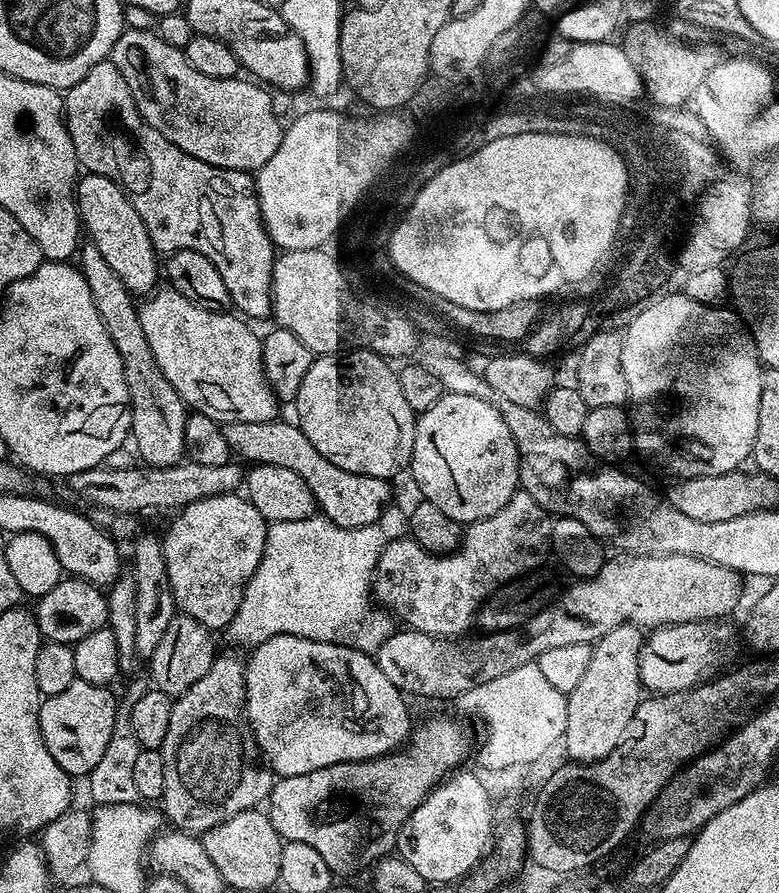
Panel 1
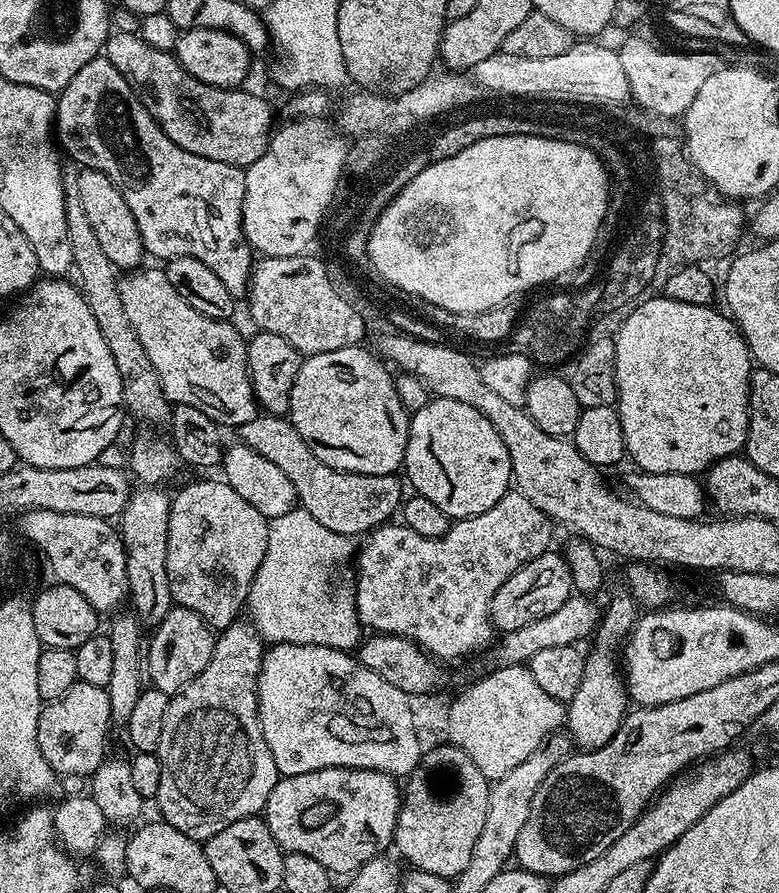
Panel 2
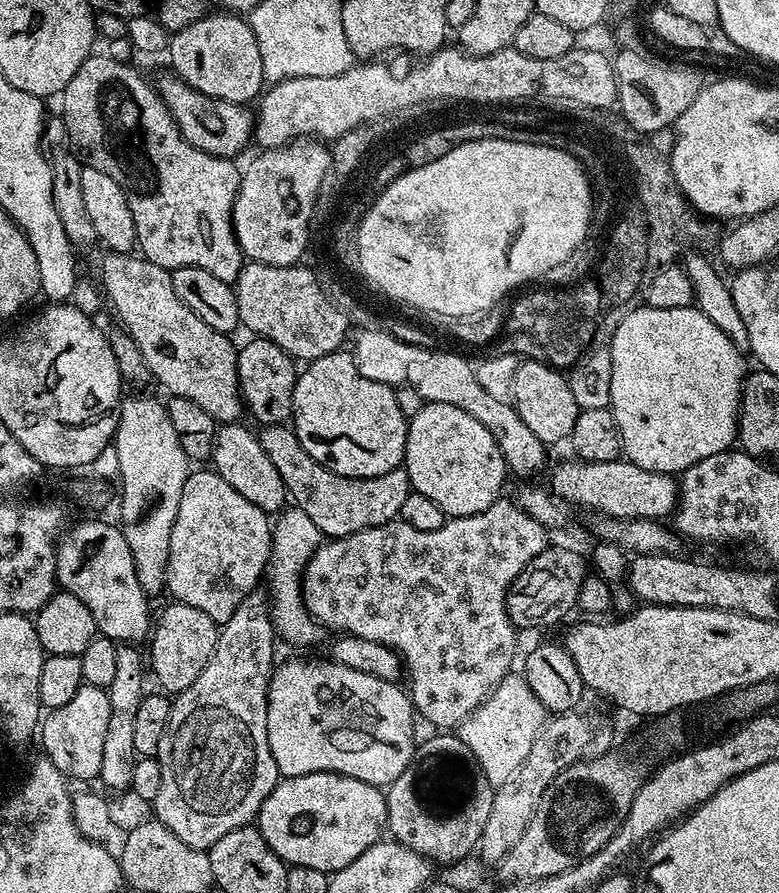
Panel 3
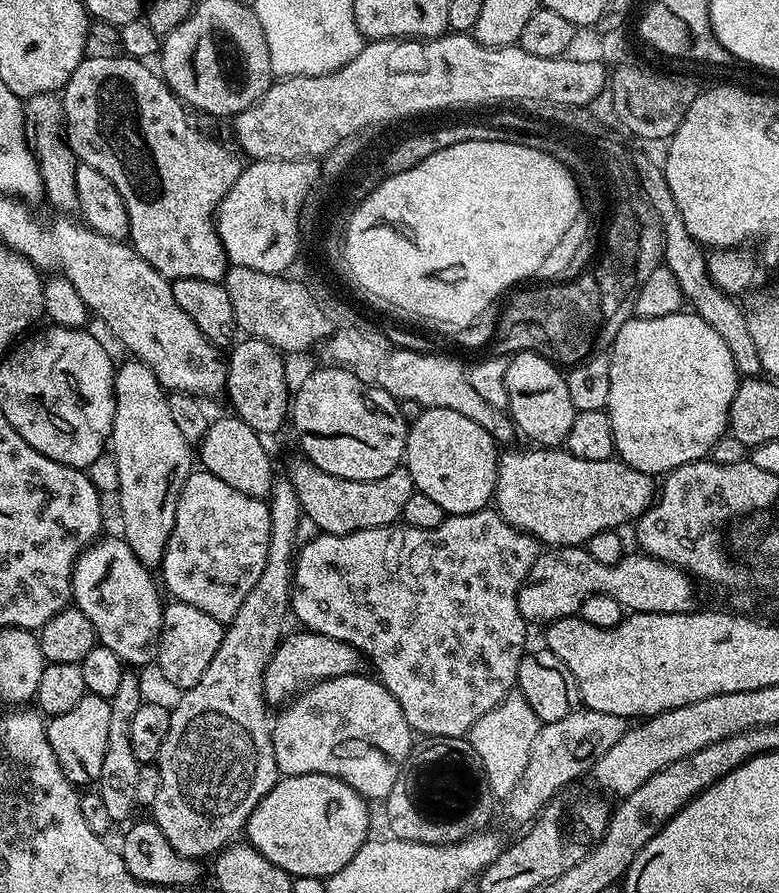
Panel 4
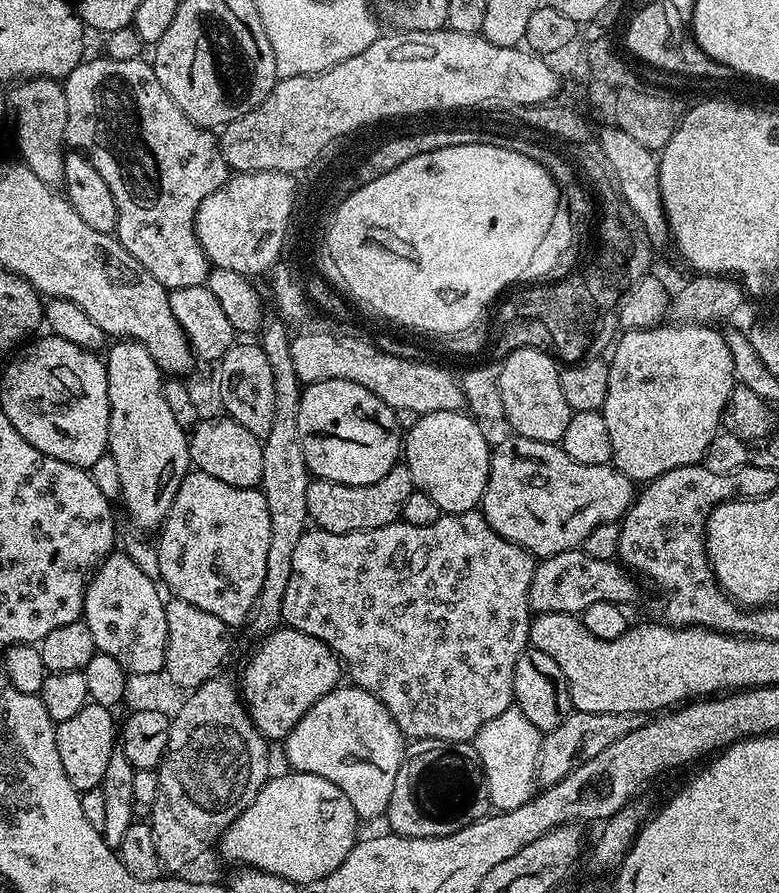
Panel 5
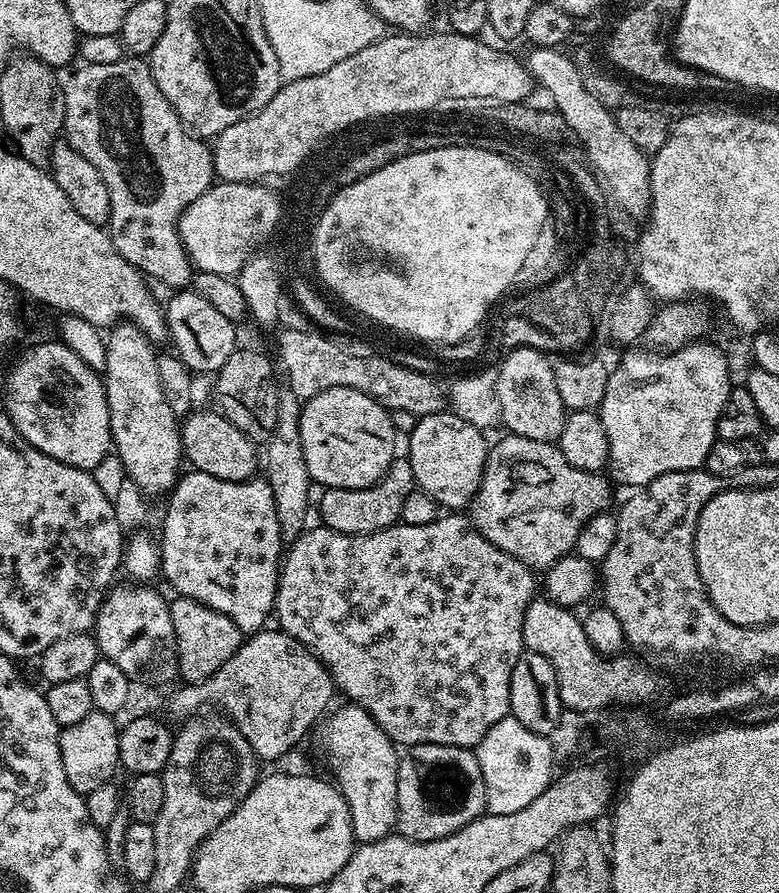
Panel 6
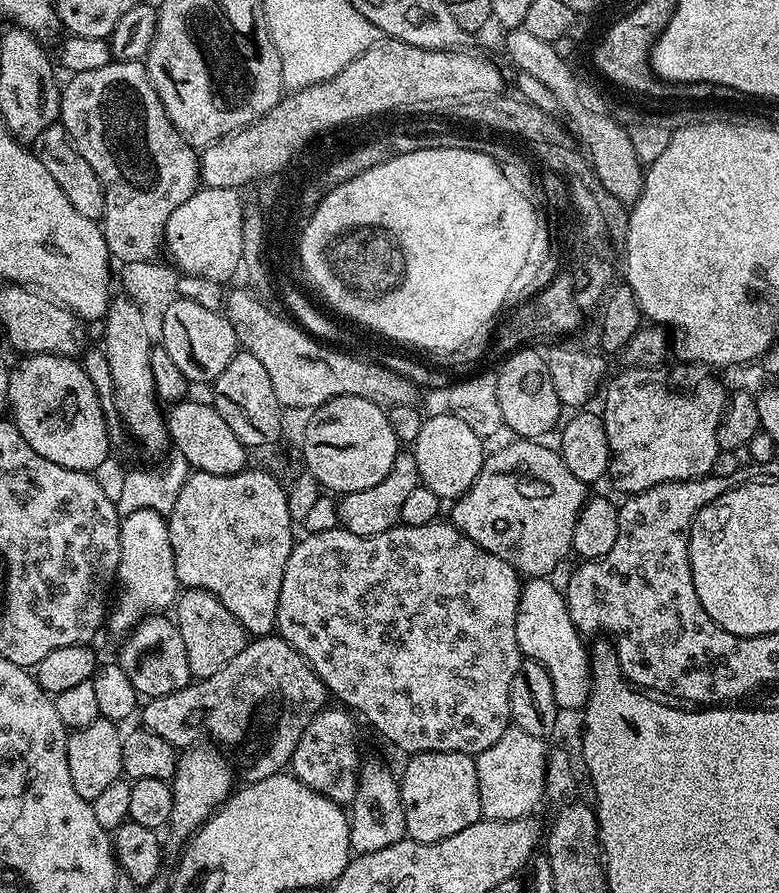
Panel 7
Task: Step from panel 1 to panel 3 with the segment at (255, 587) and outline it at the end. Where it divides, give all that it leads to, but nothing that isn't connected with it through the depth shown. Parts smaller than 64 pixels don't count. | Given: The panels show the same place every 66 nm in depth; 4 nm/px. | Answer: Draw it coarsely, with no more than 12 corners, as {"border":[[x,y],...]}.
{"border":[[306,510],[272,524],[266,595],[277,637],[316,644],[324,625],[304,608],[304,568],[321,543]]}

